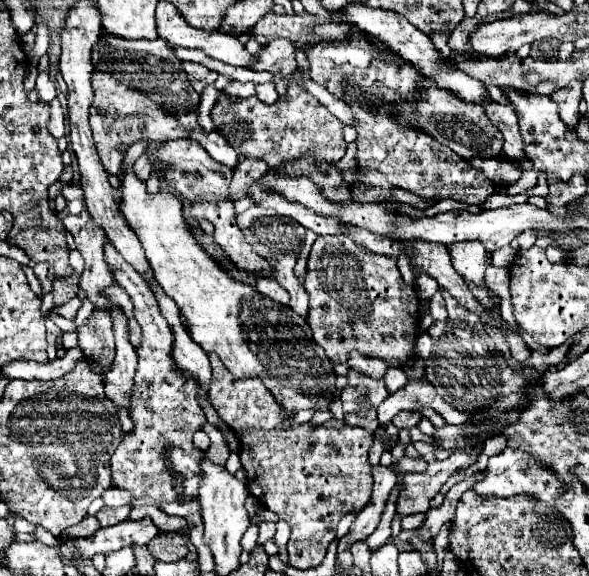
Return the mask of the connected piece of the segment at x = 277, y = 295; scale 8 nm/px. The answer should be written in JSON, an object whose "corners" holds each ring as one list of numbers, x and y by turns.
{"corners":[[260,277,260,279,256,281,256,289,258,289,262,295,266,295,266,297,270,297,270,299,282,303,282,305,288,305,288,301,290,301,290,295,286,293,286,289,282,289,282,285,278,285,276,279]]}

